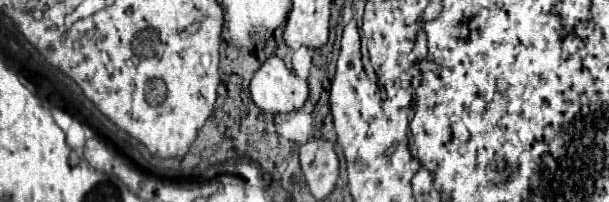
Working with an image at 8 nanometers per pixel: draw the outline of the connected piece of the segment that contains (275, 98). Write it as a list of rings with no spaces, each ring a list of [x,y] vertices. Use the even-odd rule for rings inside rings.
[[[276,55],[266,59],[250,81],[252,101],[268,113],[290,113],[308,99],[308,83],[290,71]]]

